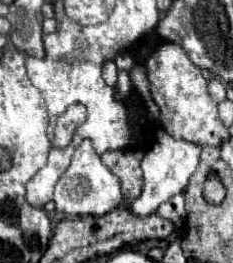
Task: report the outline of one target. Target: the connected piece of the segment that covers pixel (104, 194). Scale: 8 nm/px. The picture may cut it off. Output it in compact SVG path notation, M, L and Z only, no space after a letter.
M83 140L71 158L69 168L63 172L63 176L59 178L55 192L53 192L53 202L55 208L59 212L71 214L71 216L85 216L85 214L93 214L93 216L103 216L109 210L117 208L121 204L121 184L117 180L117 176L99 160L97 152L93 150L89 140Z

